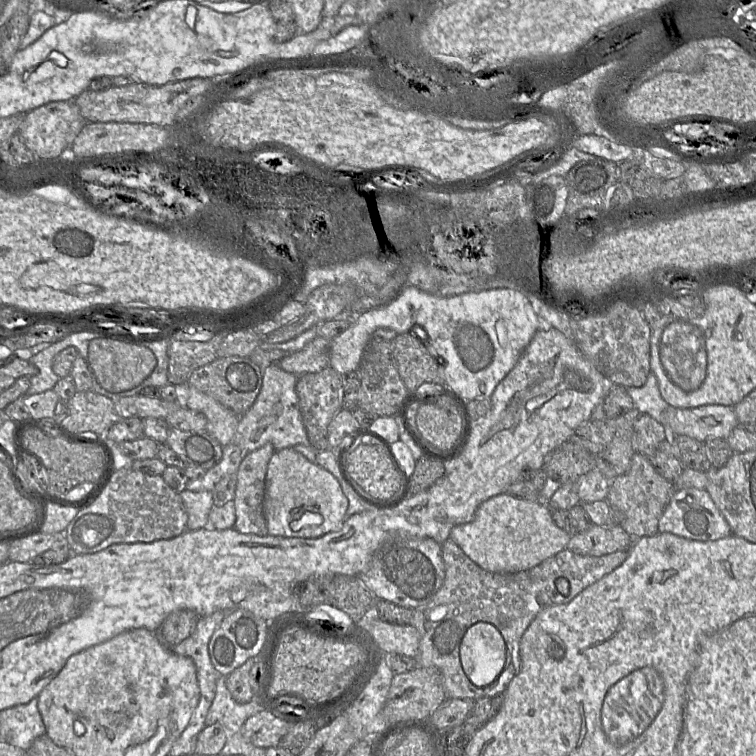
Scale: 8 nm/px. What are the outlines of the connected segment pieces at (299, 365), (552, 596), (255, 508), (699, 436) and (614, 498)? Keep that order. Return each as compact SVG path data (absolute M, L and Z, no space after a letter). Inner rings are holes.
M317 336L301 350L272 364L278 364L296 376L322 371L330 363L330 342L331 340Z
M450 538L441 547L446 572L444 583L428 604L414 609L413 612L411 625L420 633L420 645L415 659L417 667L436 668L440 672L446 699L474 701L503 695L512 679L520 672L520 667L509 666L511 656L520 653L521 638L539 612L551 606L569 603L585 588L619 567L629 553L629 550L622 550L603 556L584 556L565 549L529 570L493 573L479 567ZM558 578L569 581L570 591L567 595L556 589L555 582ZM478 622L495 626L507 646L504 670L486 687L474 685L466 676L460 661L464 635Z
M272 443L250 452L237 471L234 528L244 534L268 535L264 516L264 495L268 463L275 452Z
M719 404L696 408L674 408L664 411L664 426L670 436L686 435L701 442L727 439L739 424L733 406Z
M635 452L628 471L610 481L606 501L612 509L623 514L619 525L634 539L639 539L659 533L659 519L674 491L673 483L657 472L648 457Z

